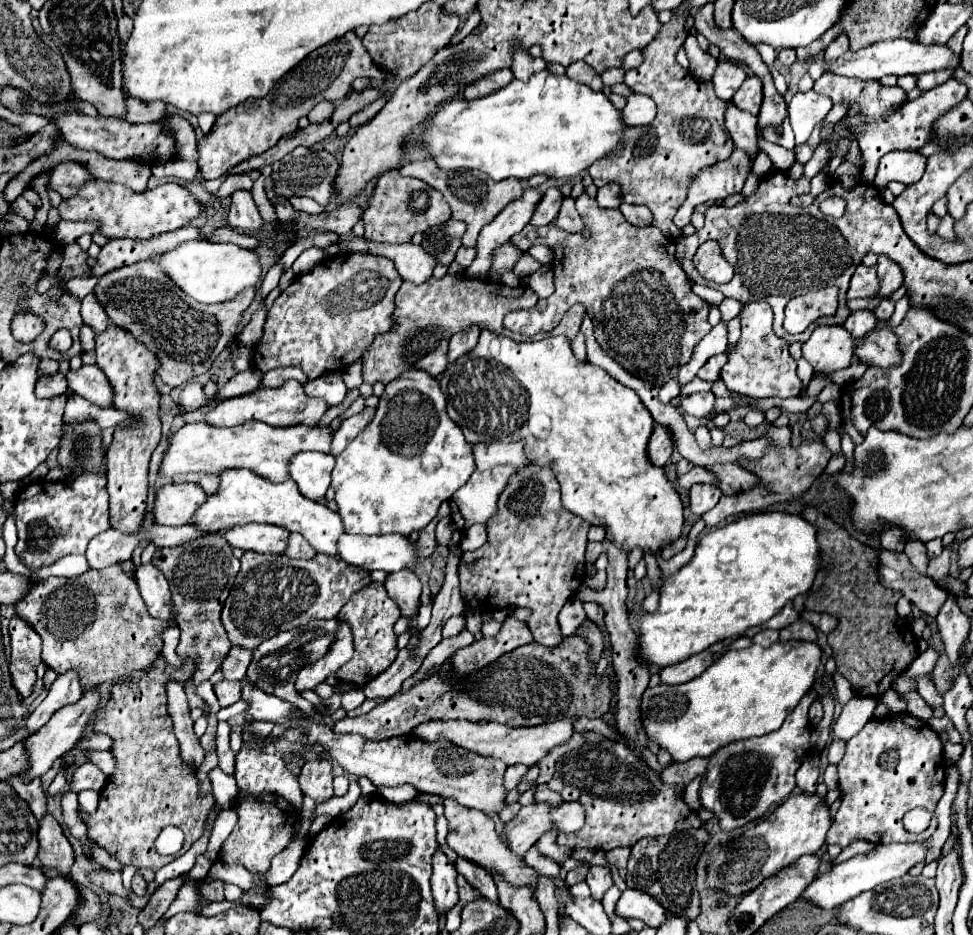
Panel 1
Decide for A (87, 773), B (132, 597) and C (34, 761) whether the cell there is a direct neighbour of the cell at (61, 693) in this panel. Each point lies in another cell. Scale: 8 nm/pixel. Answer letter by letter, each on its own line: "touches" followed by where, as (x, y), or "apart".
A: apart
B: touches (77, 674)
C: touches (55, 712)

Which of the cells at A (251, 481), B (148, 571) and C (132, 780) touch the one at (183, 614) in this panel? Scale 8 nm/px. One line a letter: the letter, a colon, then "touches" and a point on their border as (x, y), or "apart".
A: touches (215, 532)
B: touches (168, 587)
C: touches (195, 660)

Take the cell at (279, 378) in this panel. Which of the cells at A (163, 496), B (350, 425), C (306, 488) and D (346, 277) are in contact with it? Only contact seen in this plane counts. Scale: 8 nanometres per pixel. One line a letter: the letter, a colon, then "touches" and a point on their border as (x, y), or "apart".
A: apart
B: apart
C: apart
D: touches (288, 366)

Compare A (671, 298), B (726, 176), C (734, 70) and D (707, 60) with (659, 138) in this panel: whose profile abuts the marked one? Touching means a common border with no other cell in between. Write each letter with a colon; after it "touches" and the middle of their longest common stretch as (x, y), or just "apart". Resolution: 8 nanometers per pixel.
A: touches (662, 232)
B: touches (691, 183)
C: touches (715, 92)
D: touches (698, 78)

